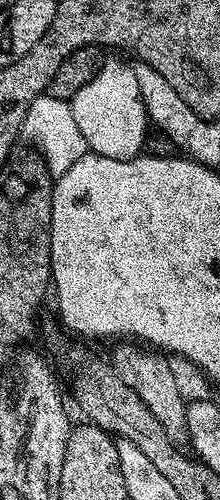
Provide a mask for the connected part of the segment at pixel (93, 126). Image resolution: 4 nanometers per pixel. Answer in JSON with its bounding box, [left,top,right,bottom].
[69,59,149,161]

